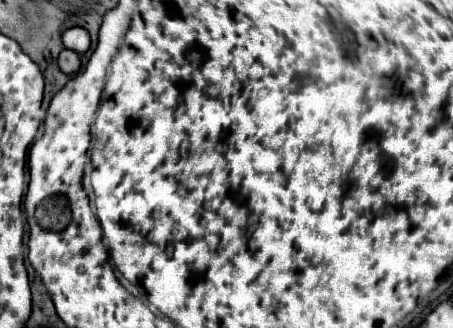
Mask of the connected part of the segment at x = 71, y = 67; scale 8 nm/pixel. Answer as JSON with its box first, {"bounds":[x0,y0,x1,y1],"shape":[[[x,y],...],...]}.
{"bounds":[59,50,81,74],"shape":[[[63,50],[59,54],[59,70],[63,74],[75,74],[79,70],[79,66],[81,66],[81,60],[73,50]]]}

